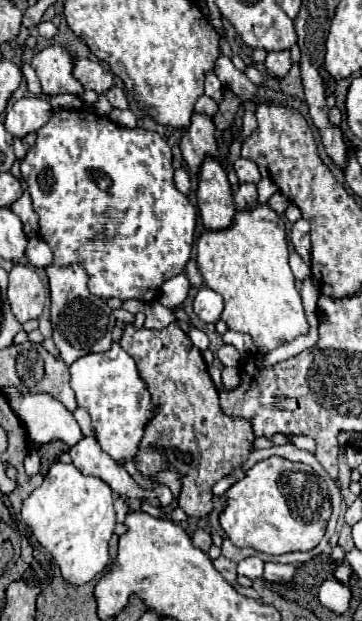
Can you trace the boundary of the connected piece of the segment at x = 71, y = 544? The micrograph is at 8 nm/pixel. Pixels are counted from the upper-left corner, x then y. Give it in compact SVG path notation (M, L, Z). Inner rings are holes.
M55 462L41 488L23 502L21 516L39 544L53 554L67 582L87 584L109 564L107 544L117 522L113 510L113 490L101 478L83 476L73 464Z

